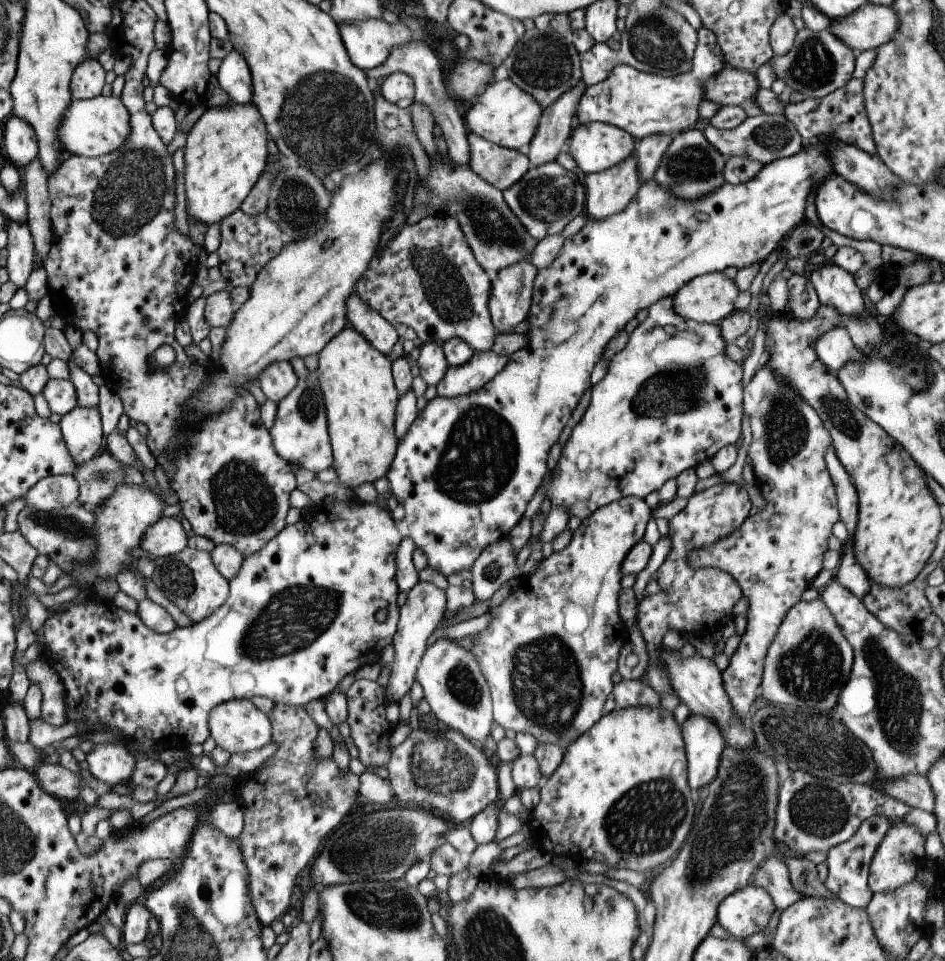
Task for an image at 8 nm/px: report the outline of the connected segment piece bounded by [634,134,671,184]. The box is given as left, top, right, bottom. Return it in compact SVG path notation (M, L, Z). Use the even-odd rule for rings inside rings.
M647 135L639 139L635 147L638 181L644 183L654 175L655 169L670 143L671 138L667 135Z

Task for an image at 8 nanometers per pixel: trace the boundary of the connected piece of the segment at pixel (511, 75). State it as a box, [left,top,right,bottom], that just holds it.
[502,27,581,108]

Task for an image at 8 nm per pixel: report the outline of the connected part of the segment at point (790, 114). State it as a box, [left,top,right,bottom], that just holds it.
[781,77,876,155]

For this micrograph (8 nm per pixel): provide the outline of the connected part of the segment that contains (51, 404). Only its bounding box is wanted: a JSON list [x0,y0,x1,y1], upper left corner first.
[40,378,76,418]

